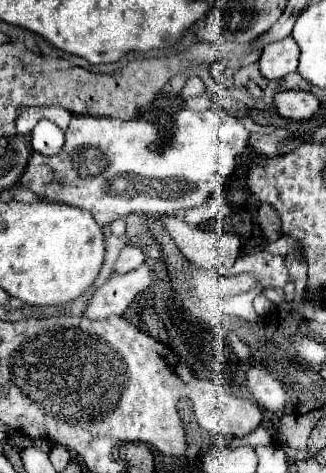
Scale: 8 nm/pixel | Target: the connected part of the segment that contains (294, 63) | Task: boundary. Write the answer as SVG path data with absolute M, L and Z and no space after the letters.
M292 37L268 43L258 61L260 75L268 81L274 81L286 77L288 73L294 73L298 67L298 55L300 51Z

